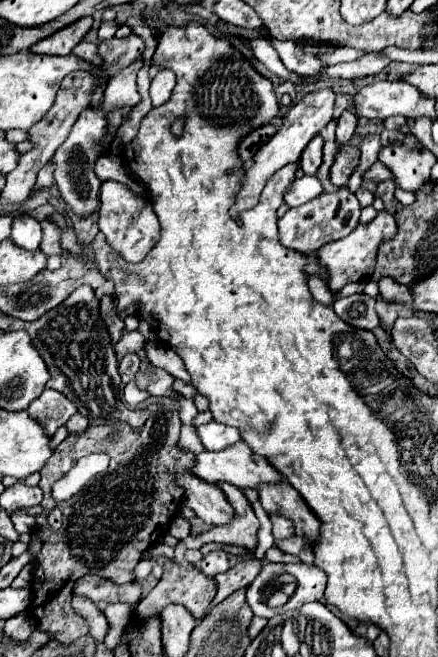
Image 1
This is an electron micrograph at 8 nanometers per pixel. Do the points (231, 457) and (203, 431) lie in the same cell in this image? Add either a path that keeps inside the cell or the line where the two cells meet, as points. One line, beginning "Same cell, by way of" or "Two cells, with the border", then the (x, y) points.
Two cells, with the border (205, 449), (212, 452), (219, 452), (220, 450), (225, 450), (226, 448), (232, 447), (234, 444), (239, 444), (243, 441)

